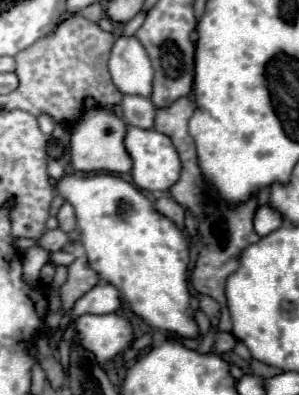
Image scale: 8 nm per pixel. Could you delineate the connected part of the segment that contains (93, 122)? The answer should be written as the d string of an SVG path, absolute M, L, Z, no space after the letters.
M94 107L86 111L72 129L70 137L70 163L76 171L108 171L108 173L128 173L132 167L132 157L124 147L128 123L124 117L112 113L106 107Z

